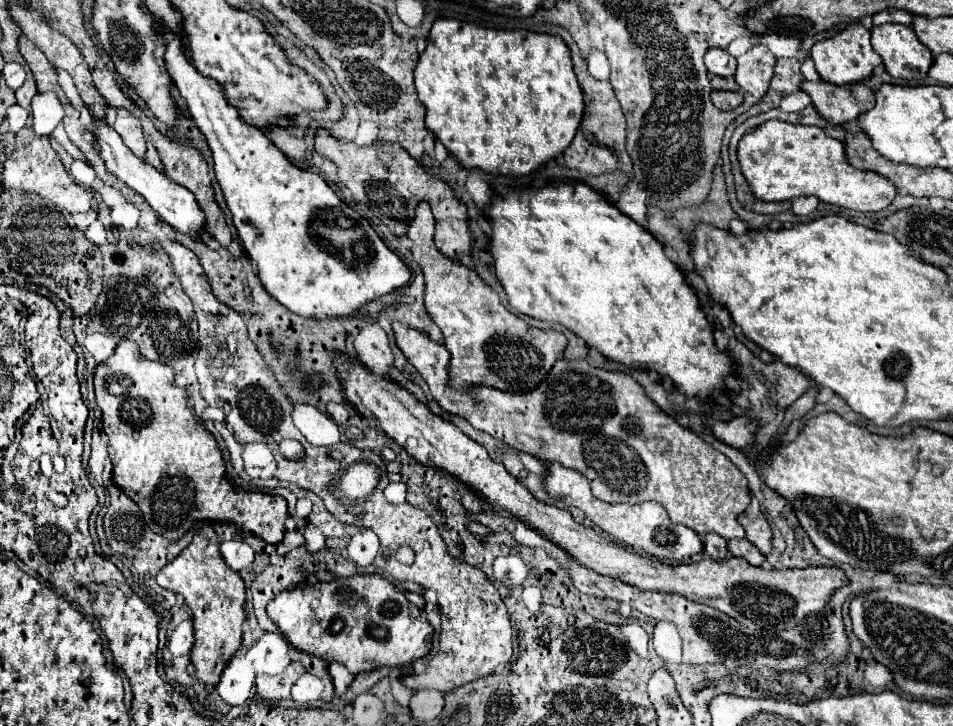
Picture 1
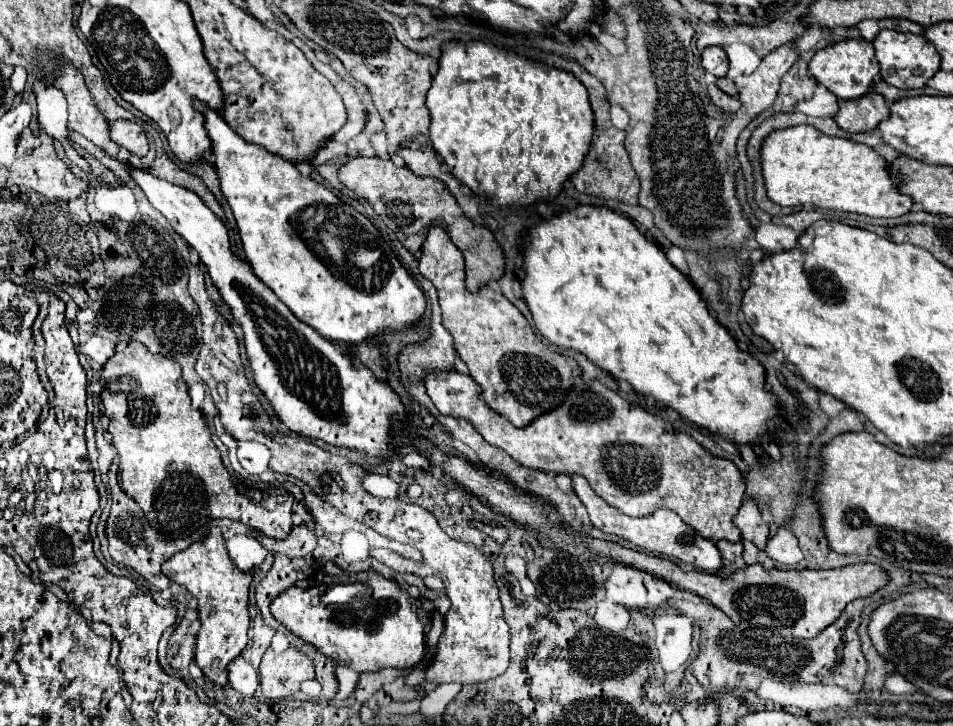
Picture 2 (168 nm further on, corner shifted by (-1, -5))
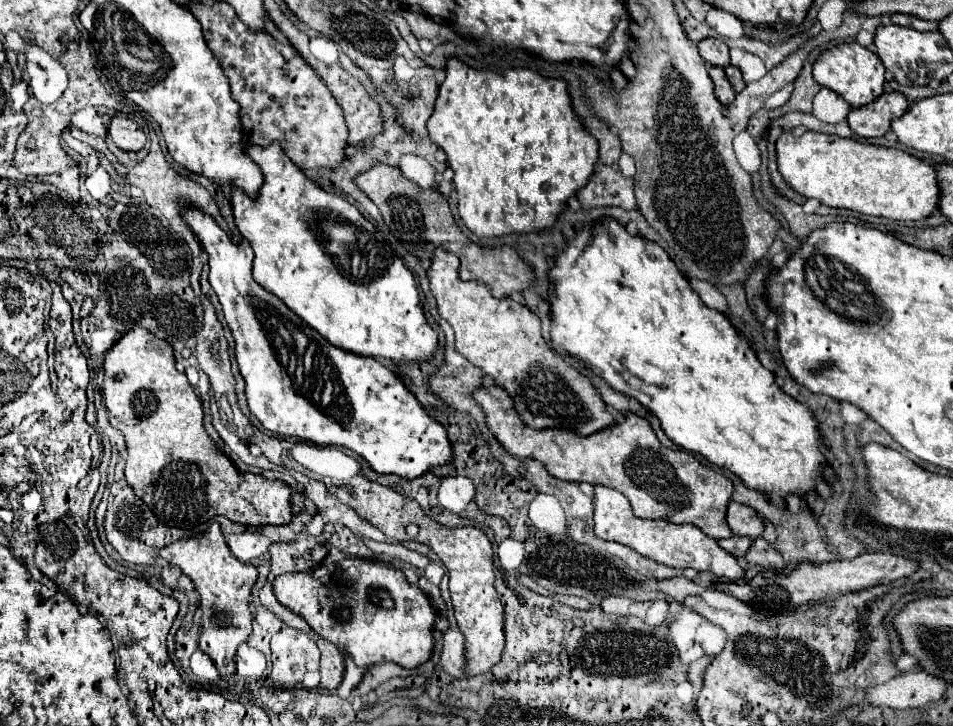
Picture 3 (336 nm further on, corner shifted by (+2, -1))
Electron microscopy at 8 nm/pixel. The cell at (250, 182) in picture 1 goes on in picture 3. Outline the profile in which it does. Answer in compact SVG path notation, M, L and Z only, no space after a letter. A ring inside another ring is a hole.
M272 142L270 146L246 144L244 152L260 166L264 174L264 184L256 198L250 198L236 186L230 188L236 226L254 250L254 280L278 296L296 316L306 320L306 324L310 324L338 348L394 362L428 360L438 348L438 336L426 322L416 280L404 262L392 252L388 242L376 232L376 228L350 202L322 190L310 178L306 178L306 174L282 152L278 142ZM334 222L340 226L352 224L352 232L358 234L360 242L362 236L374 234L374 246L356 246L356 242L342 246L344 242L338 242L338 238L332 238L330 234Z

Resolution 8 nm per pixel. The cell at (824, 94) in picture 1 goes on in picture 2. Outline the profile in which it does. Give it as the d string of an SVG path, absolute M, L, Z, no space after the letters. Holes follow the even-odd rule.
M873 92L859 100L839 100L839 112L835 122L845 132L873 132L877 124L889 118L887 100Z

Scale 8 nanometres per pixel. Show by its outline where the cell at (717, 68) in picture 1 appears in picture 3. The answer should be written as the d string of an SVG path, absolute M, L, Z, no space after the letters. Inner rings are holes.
M706 38L698 44L698 50L700 50L700 56L712 64L712 66L718 66L718 68L726 68L730 64L730 56L728 56L728 46L722 42L722 40L716 40L716 38Z

